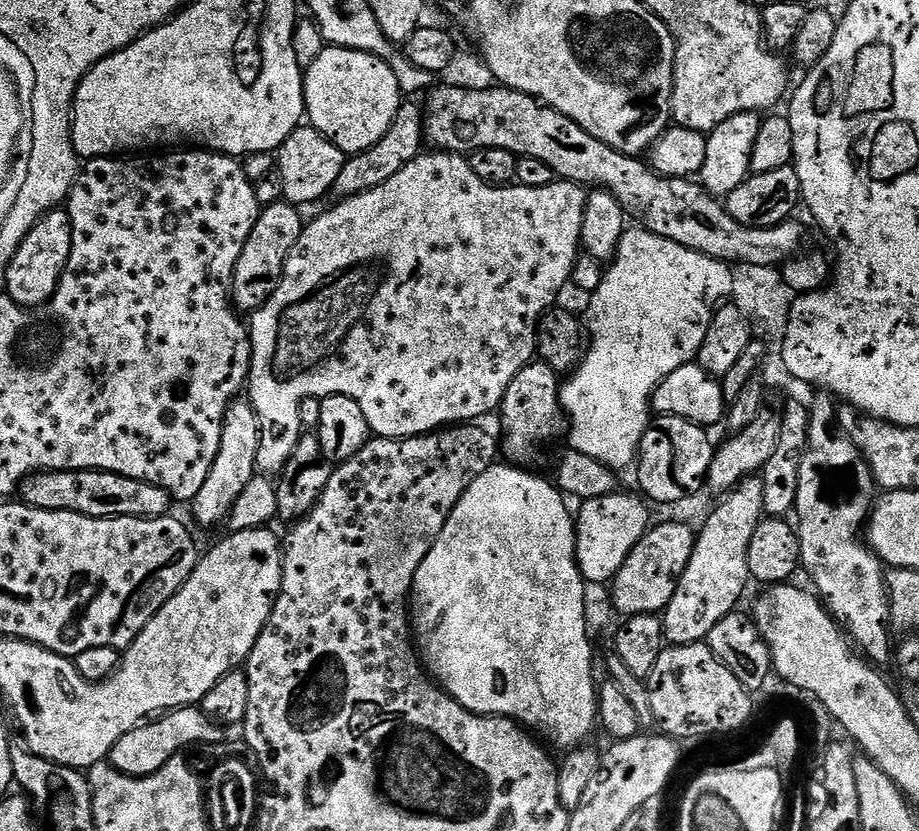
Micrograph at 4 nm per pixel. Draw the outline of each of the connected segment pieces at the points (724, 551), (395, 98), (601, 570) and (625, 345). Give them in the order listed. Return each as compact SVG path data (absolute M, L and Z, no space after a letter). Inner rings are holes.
M759 475L745 476L698 528L690 562L676 584L674 598L670 598L662 613L664 638L669 645L707 641L710 630L714 630L726 614L737 611L739 604L736 603L750 585L746 550L750 550L750 538L764 516L763 489L764 481Z
M326 46L304 72L306 120L346 154L364 152L390 130L402 103L393 65L374 54Z
M617 490L602 498L583 501L575 513L576 522L576 564L580 574L589 585L604 584L616 579L618 570L630 558L630 550L648 533L649 505L639 495Z
M643 226L629 227L620 240L616 251L616 257L607 265L606 271L601 278L601 284L596 291L591 293L588 304L588 320L586 316L586 351L584 359L580 361L576 371L571 373L563 381L560 390L560 407L563 408L566 417L566 440L569 440L571 451L586 454L586 458L592 458L594 462L604 464L605 467L613 470L620 468L631 469L638 459L642 434L646 434L650 423L652 411L652 395L654 390L678 366L686 366L695 361L698 350L702 350L702 342L706 339L706 330L710 330L712 316L721 304L725 303L732 295L732 274L733 269L722 260L715 260L706 254L698 254L686 246L678 246L678 242L670 242L658 234L648 231Z

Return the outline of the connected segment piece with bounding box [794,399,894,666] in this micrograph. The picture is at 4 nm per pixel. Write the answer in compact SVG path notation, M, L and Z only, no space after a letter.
M831 399L828 400L820 400L816 405L811 405L808 445L804 447L804 454L800 458L798 498L794 509L794 527L800 543L800 562L803 571L808 571L808 576L812 579L811 587L818 593L829 613L843 625L854 644L856 639L855 647L873 665L881 666L880 664L891 661L894 656L894 639L892 640L891 634L888 633L890 601L886 568L862 539L868 517L871 516L878 499L878 485L866 458L854 446L851 438L838 430L838 408L837 405L831 404Z

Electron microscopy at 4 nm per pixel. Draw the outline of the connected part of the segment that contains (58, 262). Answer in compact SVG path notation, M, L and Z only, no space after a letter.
M63 207L47 212L22 238L22 246L10 258L6 278L2 281L3 291L19 308L40 308L58 290L58 282L70 262L72 245L72 219Z

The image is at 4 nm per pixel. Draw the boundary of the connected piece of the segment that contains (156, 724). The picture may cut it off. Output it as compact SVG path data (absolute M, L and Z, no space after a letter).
M199 707L173 708L171 712L165 712L159 718L149 719L140 724L130 734L122 734L118 742L112 748L110 763L127 776L149 776L154 774L170 758L181 755L191 744L216 744L220 740L221 725L211 720Z

